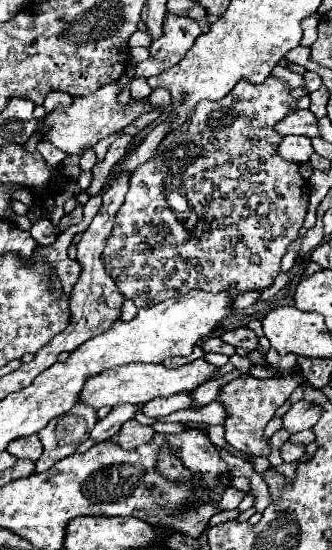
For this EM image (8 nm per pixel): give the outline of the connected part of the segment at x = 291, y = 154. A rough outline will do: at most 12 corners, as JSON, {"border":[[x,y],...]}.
{"border":[[283,137],[277,155],[305,163],[313,155],[307,137]]}

